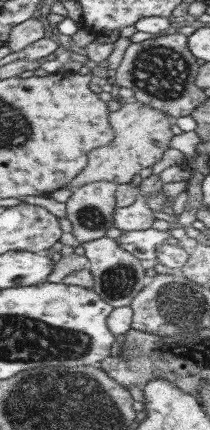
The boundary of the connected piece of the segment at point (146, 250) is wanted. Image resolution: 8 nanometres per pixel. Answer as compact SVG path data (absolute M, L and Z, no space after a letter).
M150 228L142 231L124 231L118 240L118 244L124 250L143 259L147 263L156 262L156 247L170 239L170 232Z

